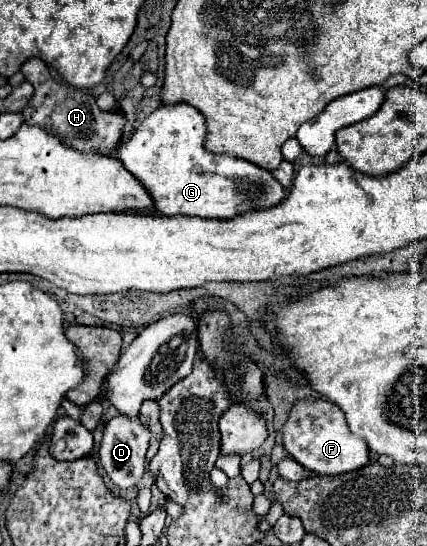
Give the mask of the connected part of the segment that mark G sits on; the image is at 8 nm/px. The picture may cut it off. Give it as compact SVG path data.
M173 103L161 105L155 109L133 133L133 137L117 151L117 157L123 161L125 169L137 177L143 187L151 193L153 207L161 215L197 215L209 219L233 219L235 215L253 211L253 209L269 209L279 205L287 191L285 187L273 177L271 171L261 169L259 165L229 157L229 155L213 155L205 149L207 129L205 117L189 103Z

